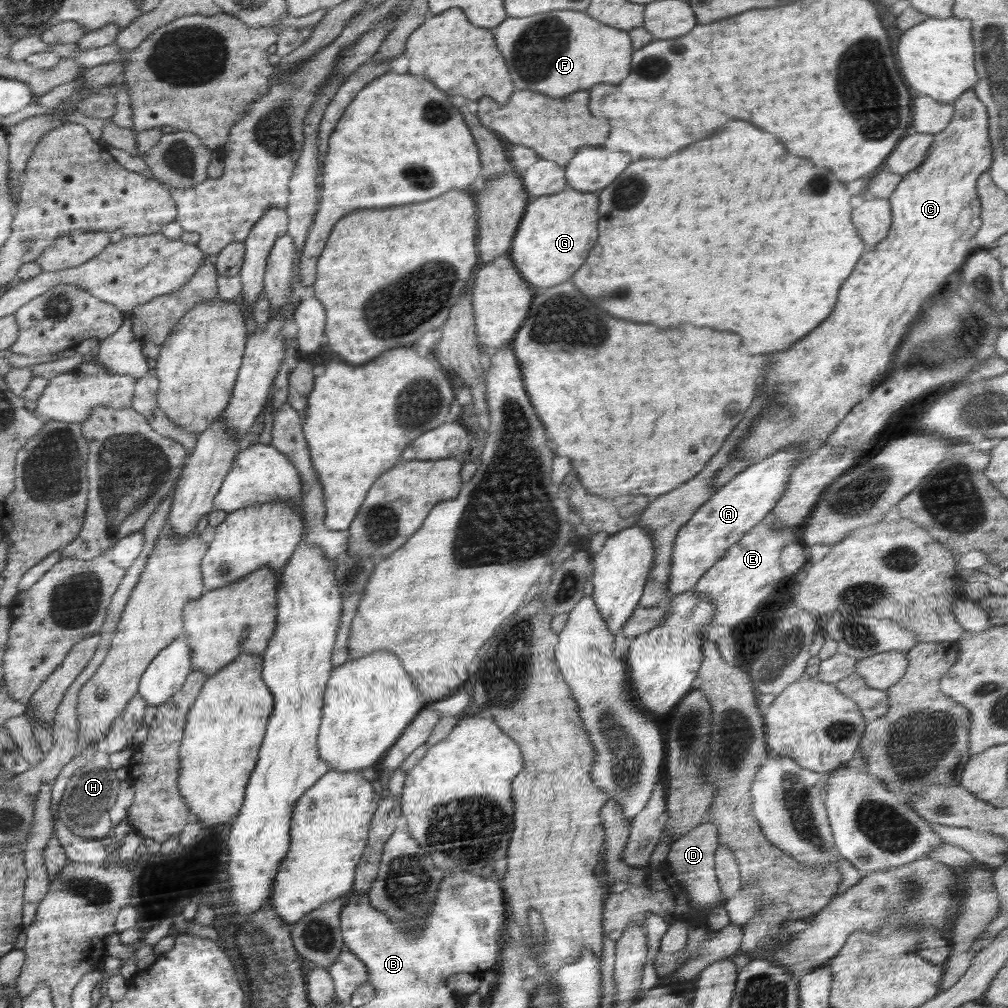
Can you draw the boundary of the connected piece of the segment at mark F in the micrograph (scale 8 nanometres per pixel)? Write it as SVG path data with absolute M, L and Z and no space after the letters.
M555 10L543 13L524 18L507 17L494 28L496 46L506 60L516 90L534 90L540 94L550 94L554 98L562 98L576 90L588 90L600 82L618 84L630 74L632 41L627 31L604 25L587 16L585 11Z

